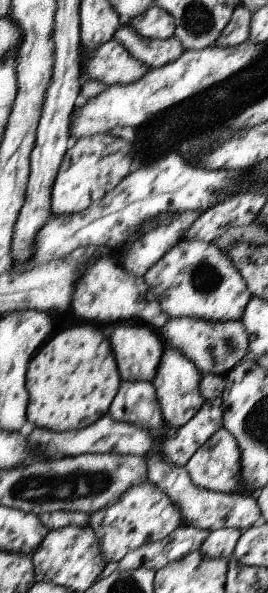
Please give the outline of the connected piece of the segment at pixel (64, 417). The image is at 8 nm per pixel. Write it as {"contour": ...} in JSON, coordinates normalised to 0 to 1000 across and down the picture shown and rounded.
{"contour":[[[272,550],[213,567],[194,563],[108,610],[97,627],[108,718],[175,725],[295,725],[354,715],[399,698],[455,646],[392,563],[354,550]]]}

